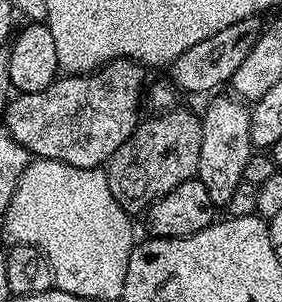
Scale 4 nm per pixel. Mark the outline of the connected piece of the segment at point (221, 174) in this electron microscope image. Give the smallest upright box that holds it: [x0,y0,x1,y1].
[196,97,255,207]

